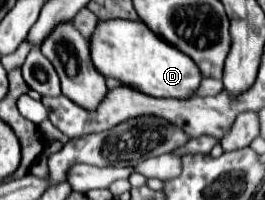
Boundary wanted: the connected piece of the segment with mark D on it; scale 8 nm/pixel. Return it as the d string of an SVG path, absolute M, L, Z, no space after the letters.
M102 20L98 32L94 32L94 40L90 40L90 50L92 62L104 76L112 76L148 96L188 100L202 82L202 74L194 60L154 36L154 32L140 20Z

